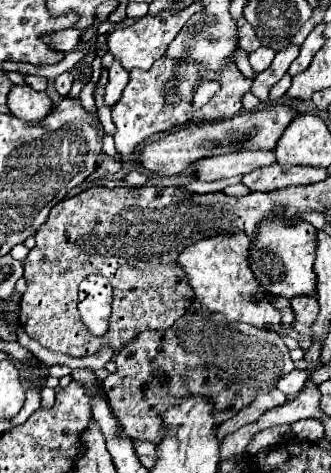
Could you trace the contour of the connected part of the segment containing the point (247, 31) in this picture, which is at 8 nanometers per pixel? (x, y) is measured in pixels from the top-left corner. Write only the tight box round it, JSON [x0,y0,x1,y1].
[238,19,262,53]

